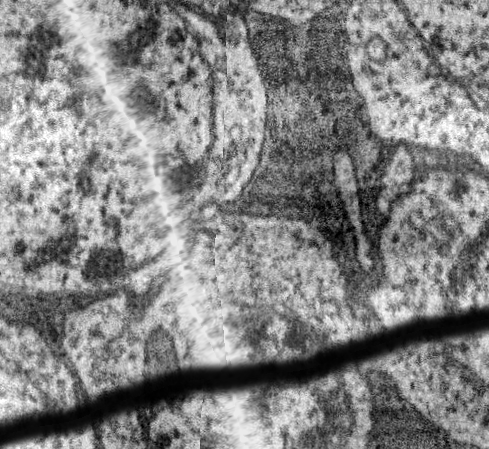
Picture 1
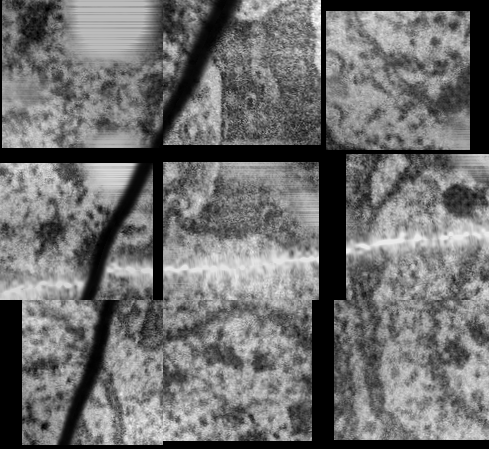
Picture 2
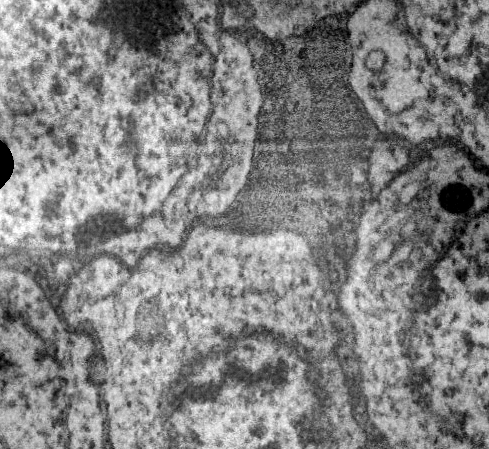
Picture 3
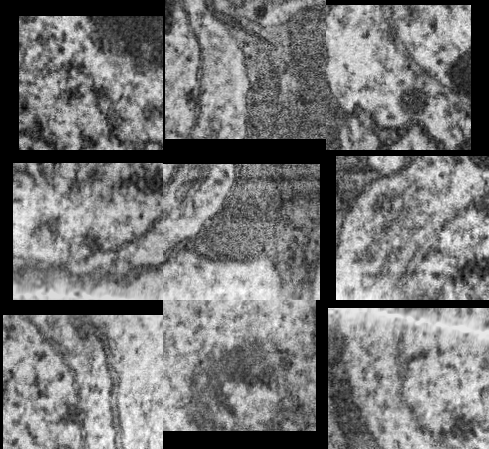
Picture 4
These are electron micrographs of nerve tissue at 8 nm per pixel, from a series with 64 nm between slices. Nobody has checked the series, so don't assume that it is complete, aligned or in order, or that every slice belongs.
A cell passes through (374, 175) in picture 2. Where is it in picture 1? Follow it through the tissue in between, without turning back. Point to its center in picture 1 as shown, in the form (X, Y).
(396, 180)

